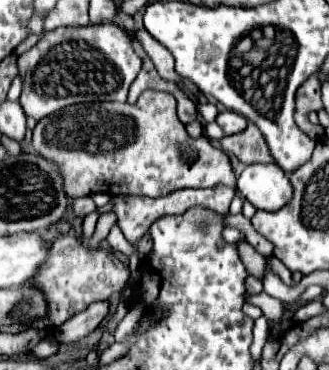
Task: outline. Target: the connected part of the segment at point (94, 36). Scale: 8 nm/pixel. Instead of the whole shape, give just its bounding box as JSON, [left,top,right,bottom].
[18,23,142,121]

